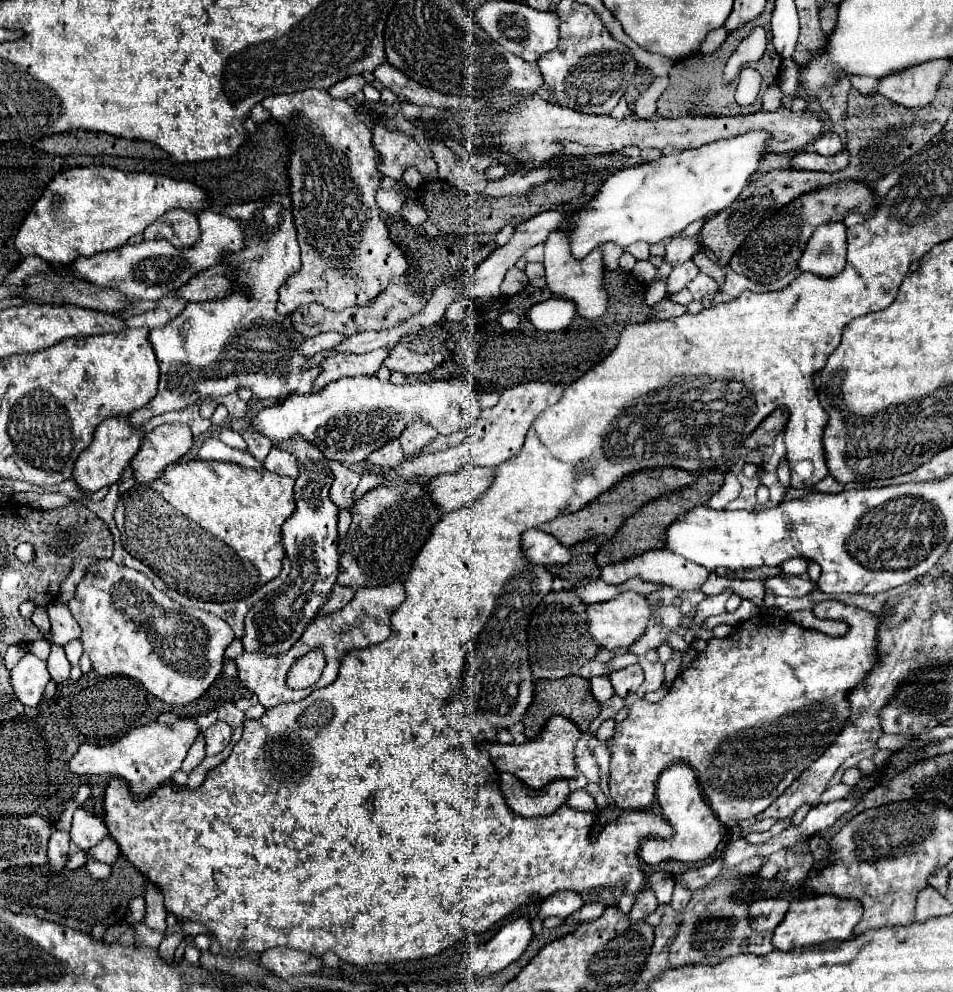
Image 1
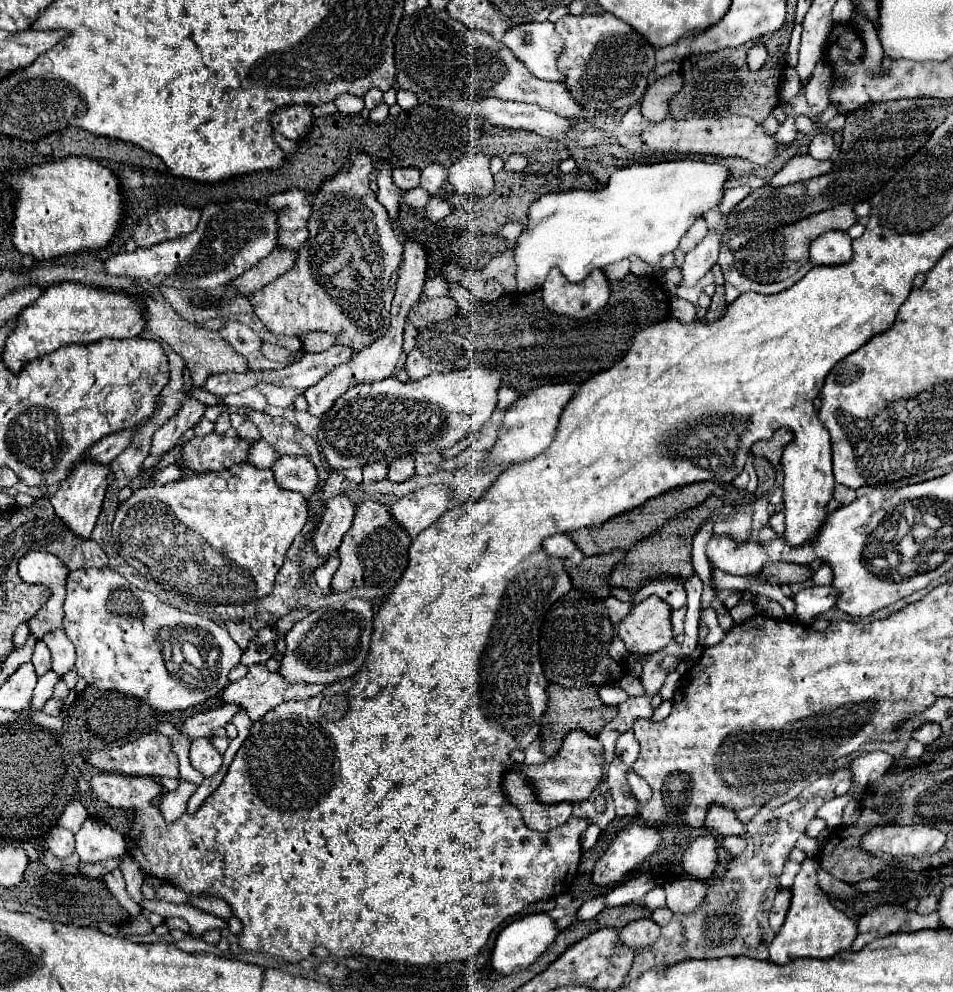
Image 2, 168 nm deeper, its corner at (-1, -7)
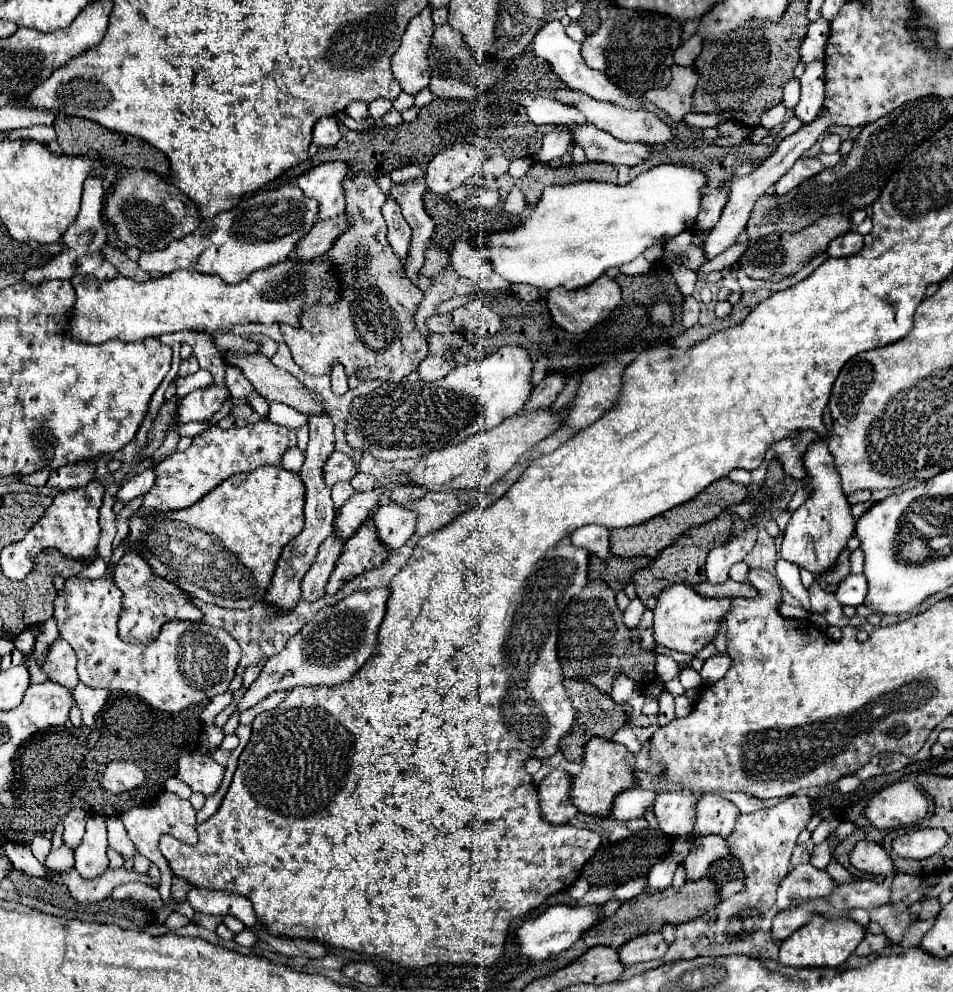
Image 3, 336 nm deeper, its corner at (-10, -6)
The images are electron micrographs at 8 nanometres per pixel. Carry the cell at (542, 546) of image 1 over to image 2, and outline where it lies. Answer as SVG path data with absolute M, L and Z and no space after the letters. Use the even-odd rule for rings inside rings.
M555 534L543 540L543 550L549 556L557 556L557 558L571 558L575 556L575 564L581 562L583 554L577 550L577 546L573 544L573 540L567 534Z

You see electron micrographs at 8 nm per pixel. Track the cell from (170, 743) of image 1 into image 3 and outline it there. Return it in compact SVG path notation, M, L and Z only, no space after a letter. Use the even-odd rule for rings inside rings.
M370 589L352 593L336 605L318 611L316 617L298 635L294 635L278 655L268 659L260 677L240 699L238 711L256 705L274 691L290 691L300 685L336 685L340 681L348 681L348 677L352 677L376 649L376 635L388 597L390 589Z

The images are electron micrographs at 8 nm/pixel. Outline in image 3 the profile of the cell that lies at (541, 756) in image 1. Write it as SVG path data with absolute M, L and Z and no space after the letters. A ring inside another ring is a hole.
M594 737L586 745L582 765L584 765L584 769L580 771L580 775L576 775L576 779L572 783L570 803L576 805L580 813L604 819L612 811L612 801L614 801L616 793L622 793L624 789L630 789L636 785L634 755L624 745L618 745L618 743L602 739L602 737Z

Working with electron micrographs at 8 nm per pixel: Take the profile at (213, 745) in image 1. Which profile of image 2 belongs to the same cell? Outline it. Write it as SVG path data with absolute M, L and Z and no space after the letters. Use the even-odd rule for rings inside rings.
M197 738L191 742L191 764L203 774L203 776L213 776L223 762L223 756L219 750L213 746L209 738Z

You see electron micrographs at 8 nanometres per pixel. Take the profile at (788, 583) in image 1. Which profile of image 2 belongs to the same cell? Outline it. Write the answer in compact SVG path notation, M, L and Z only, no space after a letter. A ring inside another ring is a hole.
M809 586L799 590L793 600L799 610L799 620L809 624L815 616L835 606L835 590L833 586Z

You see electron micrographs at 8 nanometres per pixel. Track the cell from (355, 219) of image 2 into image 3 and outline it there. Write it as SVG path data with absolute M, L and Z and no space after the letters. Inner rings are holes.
M360 173L358 177L348 177L344 181L344 189L346 189L346 213L352 219L352 229L340 235L334 247L324 255L328 263L340 269L340 277L342 277L340 301L336 307L314 305L312 309L304 311L302 315L304 321L300 329L294 329L290 325L280 325L280 331L284 335L284 341L296 365L310 375L316 377L328 375L332 367L340 363L344 365L348 377L356 375L360 381L378 379L386 383L400 383L404 381L404 377L416 371L418 363L428 355L428 337L422 335L414 323L414 315L424 299L424 293L416 285L412 285L400 261L390 249L390 243L386 239L386 223L382 217L382 205L386 201L386 195L380 191L374 177L368 177L364 173Z

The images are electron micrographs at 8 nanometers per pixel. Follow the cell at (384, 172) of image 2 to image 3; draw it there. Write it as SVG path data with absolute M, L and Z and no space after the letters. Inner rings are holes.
M388 197L386 205L382 207L382 215L384 215L384 221L388 225L386 239L390 241L392 251L396 253L396 257L400 259L400 263L404 267L406 265L406 257L408 257L408 249L410 249L412 229L408 227L406 219L402 217L402 213L398 209L398 203L392 197Z

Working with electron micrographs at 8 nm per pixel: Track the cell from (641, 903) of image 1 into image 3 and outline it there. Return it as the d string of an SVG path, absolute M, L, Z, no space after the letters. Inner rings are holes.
M646 933L642 937L636 937L628 943L624 943L618 949L618 957L622 965L634 965L634 963L644 963L644 961L652 961L652 959L660 959L664 957L668 945L662 937L662 933Z

